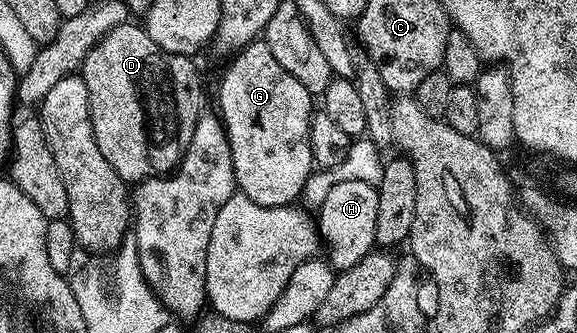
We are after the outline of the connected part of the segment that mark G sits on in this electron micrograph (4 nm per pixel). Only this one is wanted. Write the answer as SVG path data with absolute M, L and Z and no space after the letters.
M258 39L244 45L236 53L232 54L229 66L221 73L221 82L217 85L217 106L216 112L221 118L222 125L225 126L225 134L227 135L227 143L230 147L231 159L235 171L235 179L237 180L237 189L243 195L247 195L247 199L251 199L255 203L259 203L263 207L279 207L280 205L291 205L305 192L305 184L309 178L309 174L314 172L313 152L309 143L309 124L315 112L314 94L307 91L307 87L303 87L303 83L299 83L299 79L295 79L295 75L291 75L291 71L283 71L283 67L279 67L279 62L275 60L275 55L271 55L271 47L267 47L264 40Z

